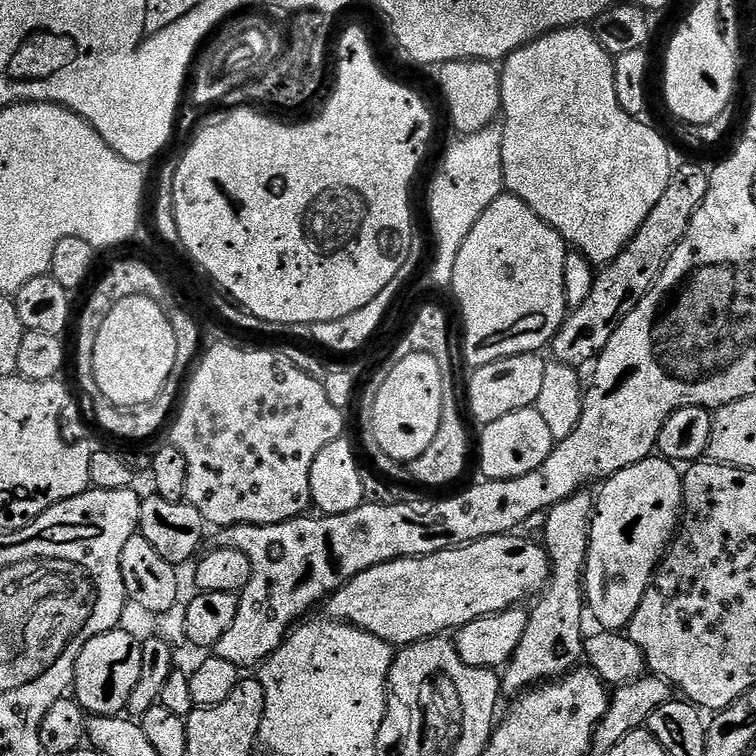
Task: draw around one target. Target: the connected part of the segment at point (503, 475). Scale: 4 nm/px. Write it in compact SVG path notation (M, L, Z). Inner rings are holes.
M535 407L523 408L514 414L506 414L506 418L498 418L498 422L483 425L480 436L480 472L485 481L513 480L519 476L530 474L530 470L538 470L542 462L552 453L554 441L542 414L536 412Z

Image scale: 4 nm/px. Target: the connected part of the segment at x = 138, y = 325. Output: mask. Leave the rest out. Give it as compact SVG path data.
M145 296L122 298L118 306L108 309L106 322L102 322L102 330L98 330L98 338L94 342L92 373L98 382L98 390L102 390L105 398L117 408L135 410L151 404L154 398L160 396L162 386L166 386L174 370L178 345L174 338L172 317L164 311L165 305Z

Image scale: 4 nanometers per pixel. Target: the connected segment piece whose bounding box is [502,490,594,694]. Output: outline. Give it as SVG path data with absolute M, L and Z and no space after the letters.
M581 490L576 493L576 495L571 496L570 498L566 498L562 502L558 502L556 505L553 506L553 508L548 509L548 517L546 518L546 526L544 527L543 533L542 533L542 547L545 552L548 554L548 562L550 565L550 575L548 577L548 587L544 589L543 592L540 593L538 599L535 601L536 609L531 609L531 611L528 612L528 625L526 626L526 634L522 634L522 642L518 642L518 650L514 650L514 654L512 655L511 660L508 661L506 667L503 669L502 672L502 688L505 693L508 692L516 692L515 694L523 693L525 690L531 689L533 686L540 686L543 685L545 682L556 682L559 681L561 678L568 675L569 672L573 671L581 663L581 661L584 660L584 641L586 639L586 631L584 632L584 616L586 620L586 601L584 599L584 567L586 566L586 562L588 561L588 543L590 542L590 534L592 533L592 517L594 515L594 500L593 497L590 495L587 496L587 491Z

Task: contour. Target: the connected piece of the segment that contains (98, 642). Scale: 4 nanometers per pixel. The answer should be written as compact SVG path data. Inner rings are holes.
M113 630L98 634L86 642L82 654L78 654L76 673L72 679L74 698L85 713L93 716L118 716L127 709L134 685L142 674L142 644L125 630Z

